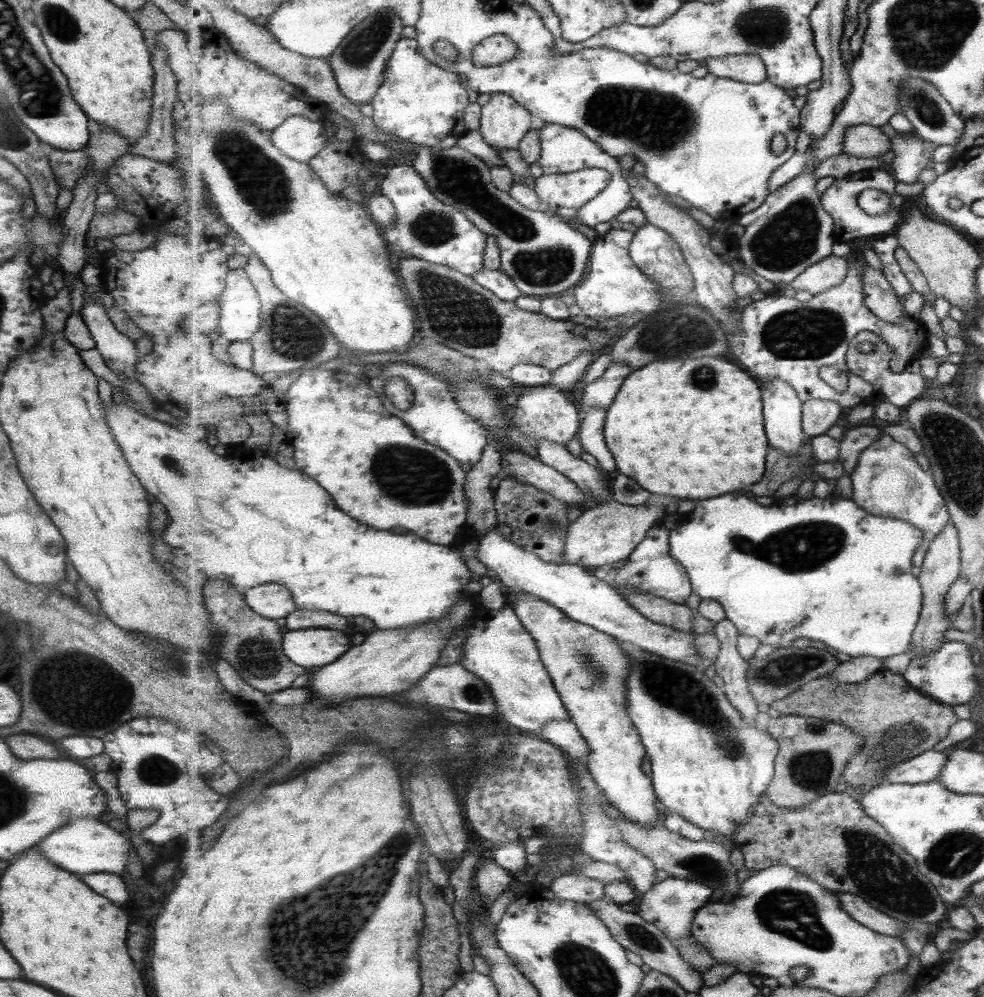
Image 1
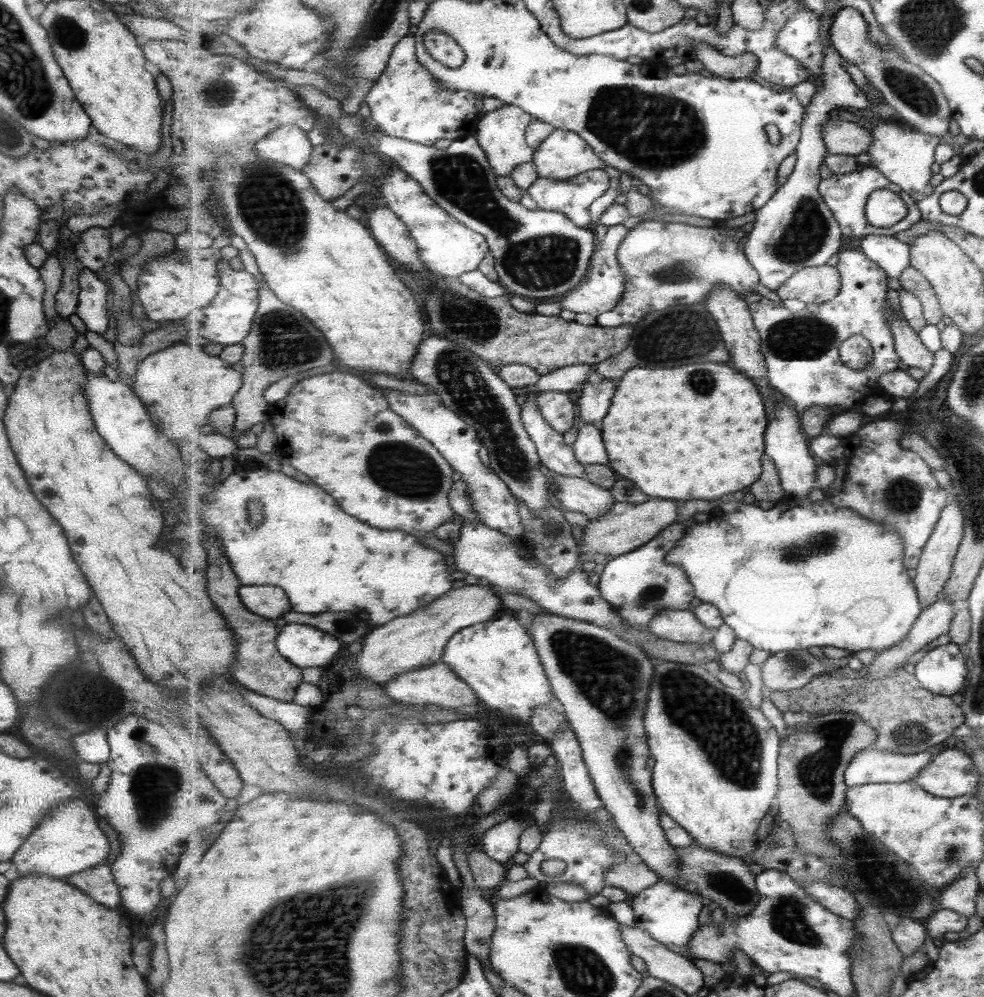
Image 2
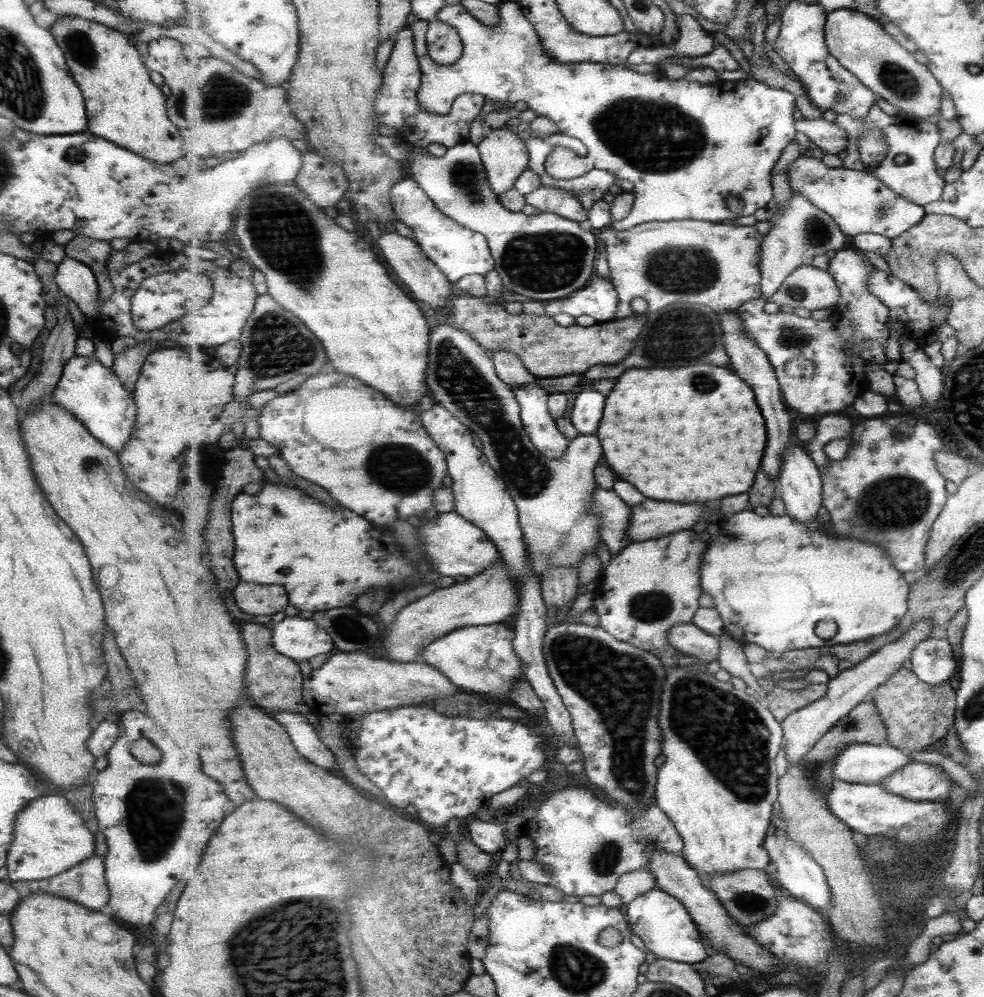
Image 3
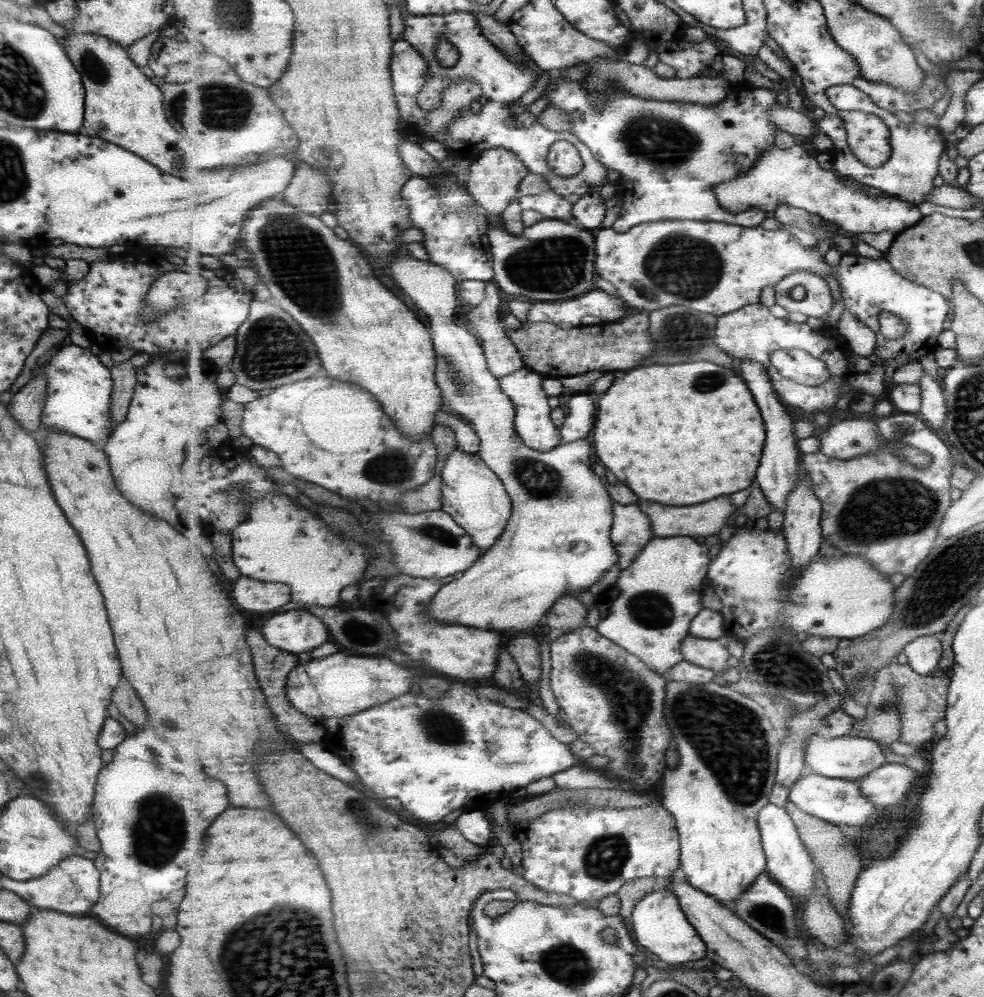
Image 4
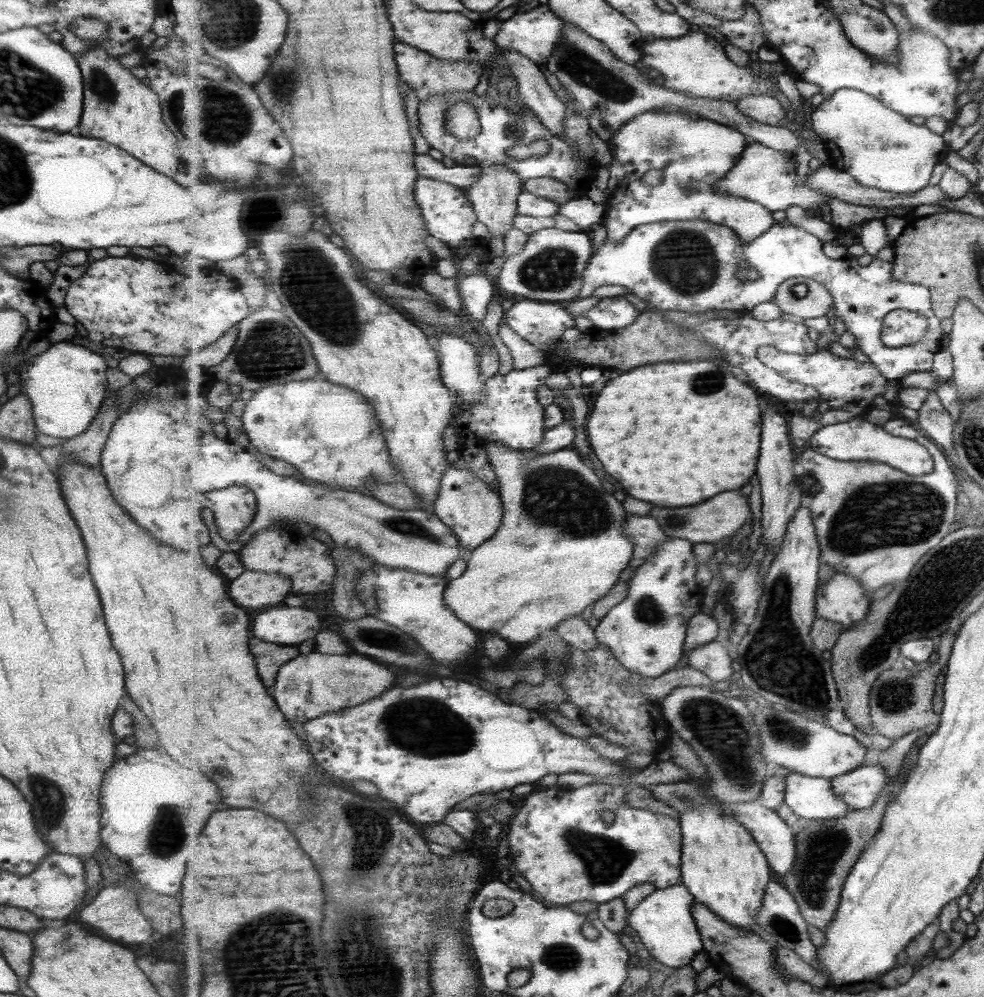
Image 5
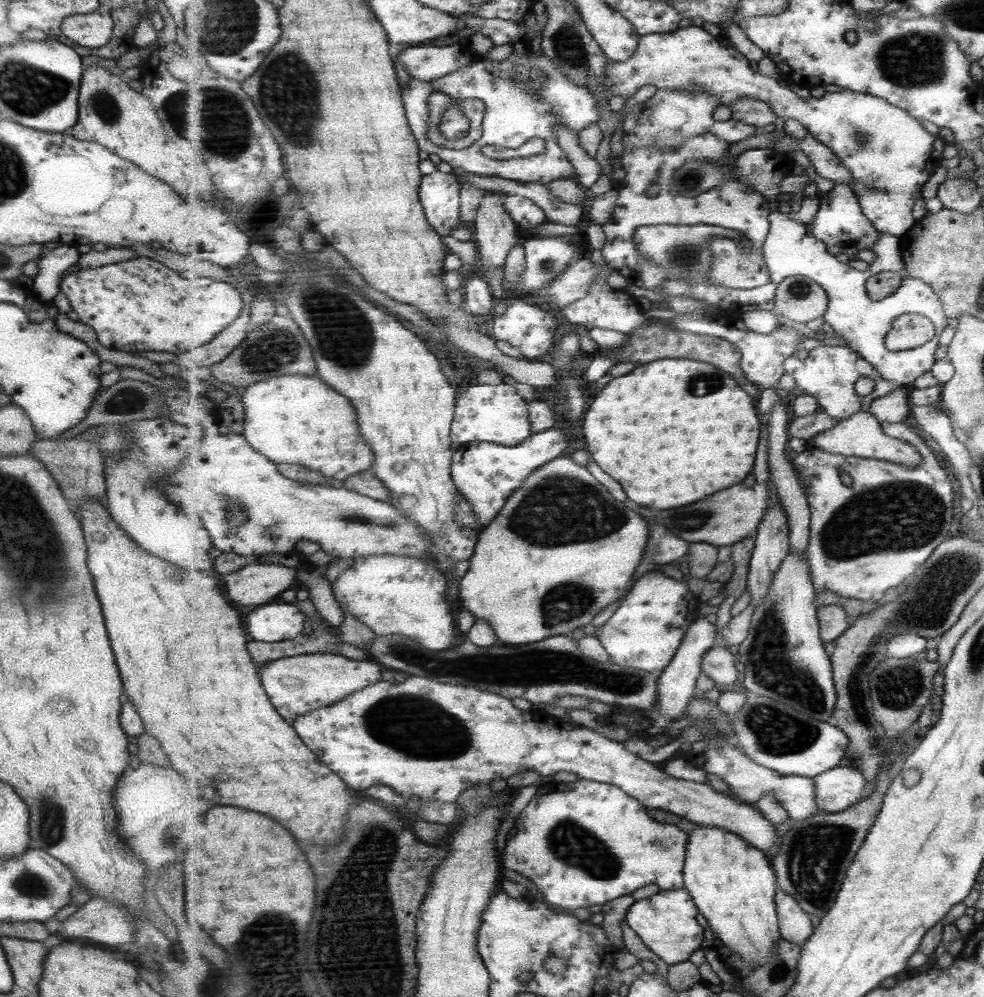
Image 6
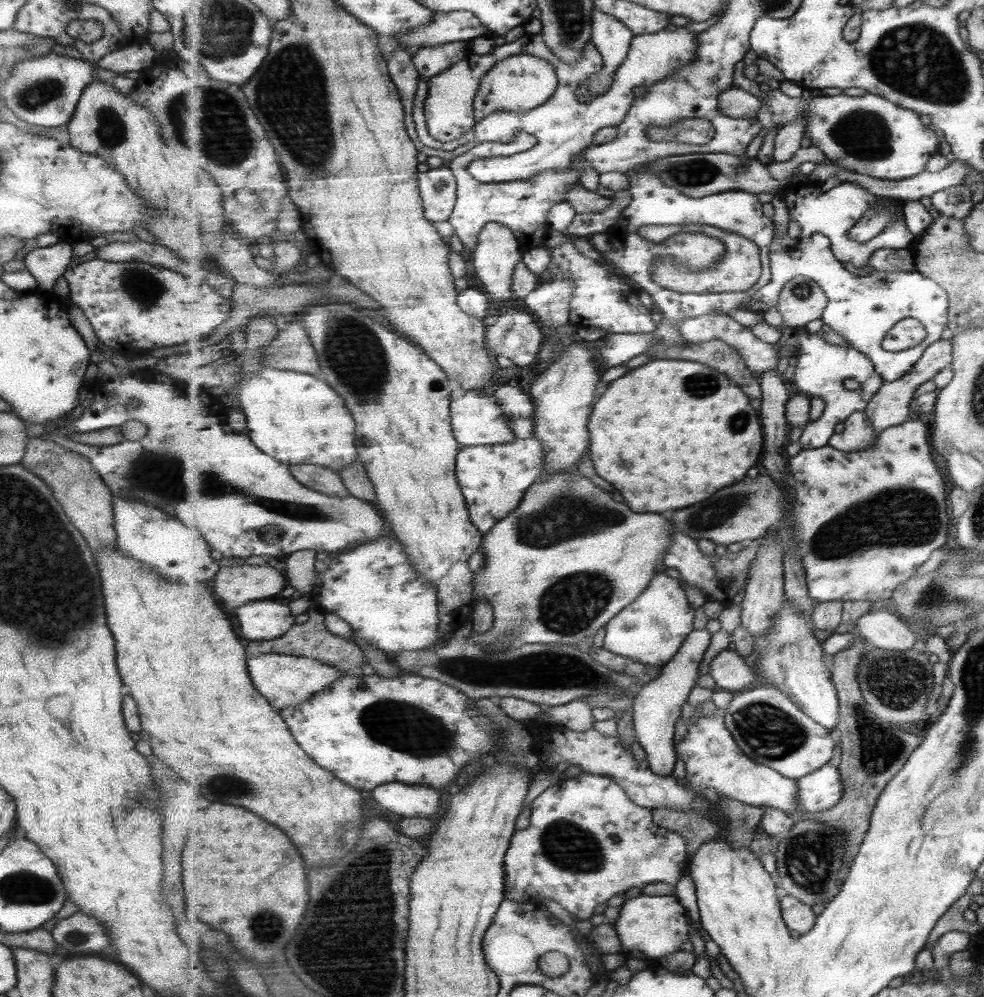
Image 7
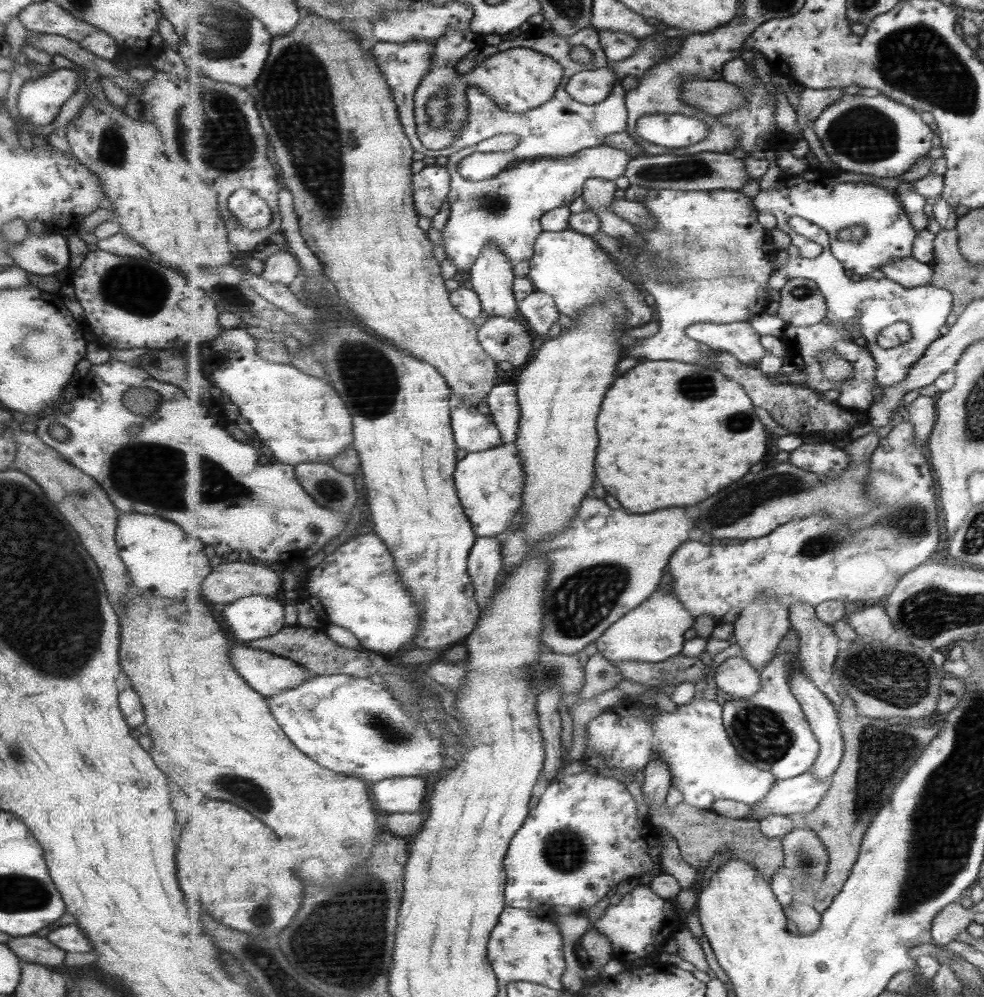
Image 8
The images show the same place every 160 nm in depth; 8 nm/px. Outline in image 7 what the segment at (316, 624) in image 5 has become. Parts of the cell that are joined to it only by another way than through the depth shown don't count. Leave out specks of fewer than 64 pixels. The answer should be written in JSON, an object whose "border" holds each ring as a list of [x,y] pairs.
{"border":[[[271,600],[252,601],[235,612],[241,630],[249,640],[279,639],[295,626],[295,617],[289,606]]]}

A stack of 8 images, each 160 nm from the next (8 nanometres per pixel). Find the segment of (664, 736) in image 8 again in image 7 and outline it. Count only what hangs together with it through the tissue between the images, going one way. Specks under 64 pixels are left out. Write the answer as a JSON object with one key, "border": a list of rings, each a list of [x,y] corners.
{"border":[[[716,709],[710,717],[701,716],[693,725],[689,723],[687,733],[677,745],[678,757],[685,764],[684,782],[699,794],[703,789],[714,788],[720,795],[758,807],[778,808],[801,820],[805,811],[798,801],[798,779],[783,776],[774,768],[748,757],[727,728],[726,714],[726,710]]]}

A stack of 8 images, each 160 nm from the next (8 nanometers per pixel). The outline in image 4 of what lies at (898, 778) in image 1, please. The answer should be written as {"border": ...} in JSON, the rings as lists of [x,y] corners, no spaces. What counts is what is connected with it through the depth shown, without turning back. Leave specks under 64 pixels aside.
{"border":[[[829,731],[819,732],[810,738],[806,746],[807,768],[811,772],[834,779],[850,779],[858,782],[880,766],[887,764],[887,756],[881,746],[867,737],[851,734],[833,737]]]}

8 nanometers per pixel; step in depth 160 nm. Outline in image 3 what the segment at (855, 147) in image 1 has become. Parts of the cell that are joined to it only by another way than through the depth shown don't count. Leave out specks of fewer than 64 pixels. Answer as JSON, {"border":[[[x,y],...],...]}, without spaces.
{"border":[[[797,117],[795,128],[805,134],[811,142],[820,147],[823,153],[840,154],[848,148],[847,132],[834,122],[823,119],[807,120]]]}

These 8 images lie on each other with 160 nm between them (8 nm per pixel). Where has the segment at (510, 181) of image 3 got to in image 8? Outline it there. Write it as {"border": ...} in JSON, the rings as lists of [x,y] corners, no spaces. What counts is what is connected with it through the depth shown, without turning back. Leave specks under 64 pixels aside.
{"border":[[[489,243],[474,262],[474,266],[470,268],[469,274],[470,288],[478,293],[486,316],[517,318],[517,312],[520,311],[514,291],[514,280],[517,276],[514,264],[501,247]]]}

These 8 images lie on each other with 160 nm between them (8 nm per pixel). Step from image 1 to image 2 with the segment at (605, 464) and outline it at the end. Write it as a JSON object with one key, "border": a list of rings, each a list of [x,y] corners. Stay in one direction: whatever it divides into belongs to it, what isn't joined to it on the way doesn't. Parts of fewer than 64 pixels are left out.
{"border":[[[580,423],[578,439],[572,445],[581,464],[609,464],[609,454],[599,428]]]}

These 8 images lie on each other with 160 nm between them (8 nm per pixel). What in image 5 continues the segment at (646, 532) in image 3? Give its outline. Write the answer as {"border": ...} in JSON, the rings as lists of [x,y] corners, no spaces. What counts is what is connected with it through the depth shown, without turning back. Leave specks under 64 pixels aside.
{"border":[[[723,492],[713,496],[707,504],[697,504],[695,508],[653,508],[653,518],[663,524],[663,532],[675,538],[687,538],[691,542],[717,542],[725,536],[737,534],[742,526],[750,522],[751,508],[749,500],[741,492]]]}

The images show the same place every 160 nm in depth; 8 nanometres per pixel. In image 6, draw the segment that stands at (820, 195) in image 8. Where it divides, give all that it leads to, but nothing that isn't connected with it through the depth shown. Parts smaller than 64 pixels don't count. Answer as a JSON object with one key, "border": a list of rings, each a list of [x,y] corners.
{"border":[[[837,184],[827,194],[819,197],[819,200],[819,209],[808,227],[813,236],[829,247],[831,254],[846,254],[849,258],[856,259],[857,252],[871,250],[877,244],[880,233],[863,212],[858,193],[851,185]]]}

